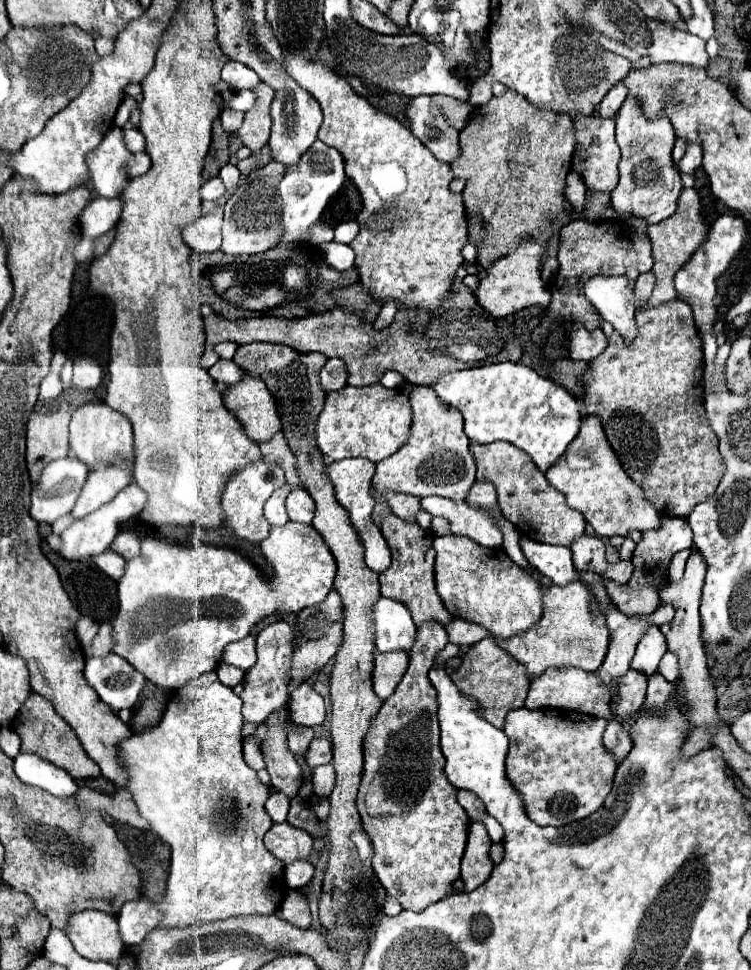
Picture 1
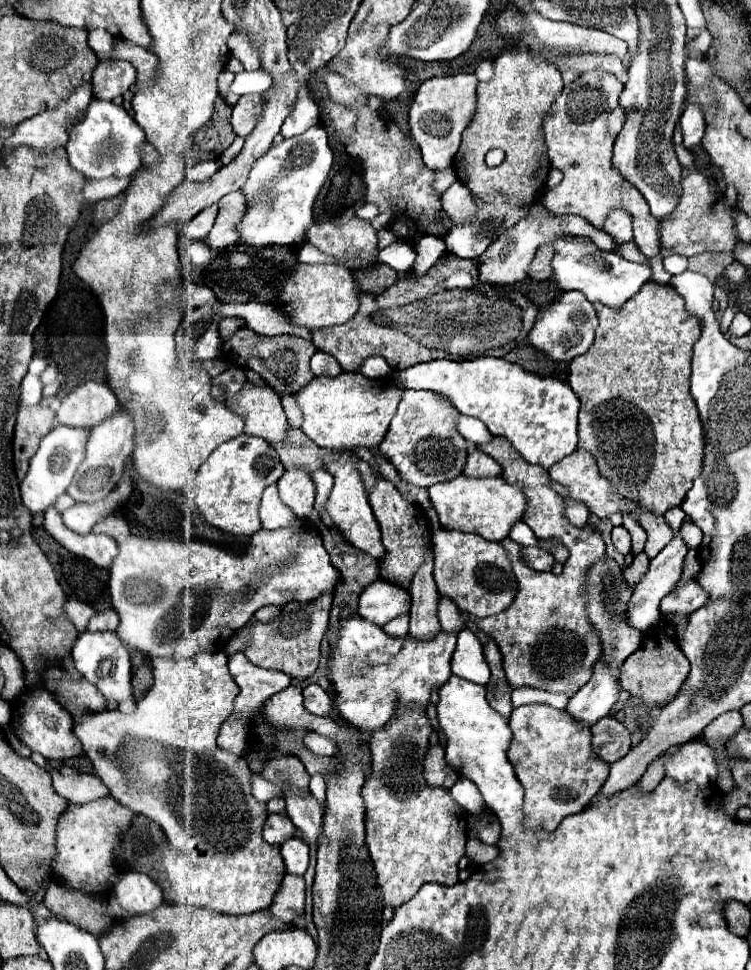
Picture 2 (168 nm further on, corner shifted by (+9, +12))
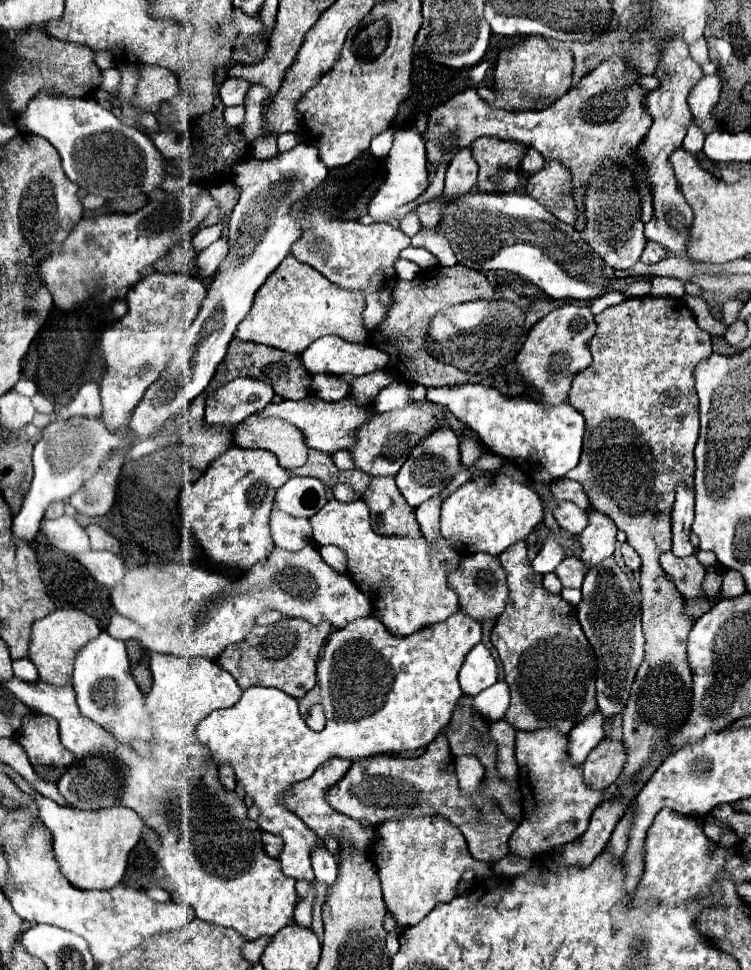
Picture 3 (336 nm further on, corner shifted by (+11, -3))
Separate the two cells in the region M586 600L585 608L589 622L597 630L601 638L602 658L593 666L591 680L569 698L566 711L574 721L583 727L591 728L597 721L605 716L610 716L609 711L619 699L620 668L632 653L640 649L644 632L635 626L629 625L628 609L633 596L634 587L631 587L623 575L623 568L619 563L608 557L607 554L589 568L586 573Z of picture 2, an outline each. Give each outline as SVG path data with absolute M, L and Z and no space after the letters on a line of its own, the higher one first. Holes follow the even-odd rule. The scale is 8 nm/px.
M607 554L589 568L586 573L586 600L585 608L589 622L597 630L601 638L603 664L609 670L617 684L620 684L620 668L632 653L640 649L644 632L635 626L629 625L628 609L633 596L634 587L631 587L623 575L623 568L619 563L608 557Z
M599 658L593 666L591 680L569 698L564 711L578 724L591 728L603 717L610 716L609 711L617 703L620 689L620 684L610 676L602 658Z

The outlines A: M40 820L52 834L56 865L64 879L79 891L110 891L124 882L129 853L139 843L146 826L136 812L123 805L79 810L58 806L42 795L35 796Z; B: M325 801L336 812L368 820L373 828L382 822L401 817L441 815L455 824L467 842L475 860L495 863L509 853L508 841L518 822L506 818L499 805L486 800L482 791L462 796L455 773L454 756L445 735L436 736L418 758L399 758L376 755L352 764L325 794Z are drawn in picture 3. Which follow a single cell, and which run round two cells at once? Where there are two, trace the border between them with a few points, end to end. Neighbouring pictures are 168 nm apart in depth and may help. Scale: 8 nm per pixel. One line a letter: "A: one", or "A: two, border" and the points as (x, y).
A: one
B: one

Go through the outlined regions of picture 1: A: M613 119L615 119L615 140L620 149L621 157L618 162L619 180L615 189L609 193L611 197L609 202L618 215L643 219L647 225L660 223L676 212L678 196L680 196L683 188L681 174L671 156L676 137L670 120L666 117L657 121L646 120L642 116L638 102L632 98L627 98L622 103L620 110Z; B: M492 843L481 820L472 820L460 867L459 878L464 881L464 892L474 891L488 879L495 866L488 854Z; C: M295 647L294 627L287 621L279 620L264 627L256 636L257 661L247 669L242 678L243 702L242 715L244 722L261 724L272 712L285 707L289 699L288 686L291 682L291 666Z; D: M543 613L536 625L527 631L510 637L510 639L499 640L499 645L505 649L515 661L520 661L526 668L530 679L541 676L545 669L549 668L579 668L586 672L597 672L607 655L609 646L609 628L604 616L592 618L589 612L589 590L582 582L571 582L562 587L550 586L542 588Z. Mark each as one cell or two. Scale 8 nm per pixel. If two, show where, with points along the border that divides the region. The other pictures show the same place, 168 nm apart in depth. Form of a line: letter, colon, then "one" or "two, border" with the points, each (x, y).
A: one
B: one
C: one
D: one

